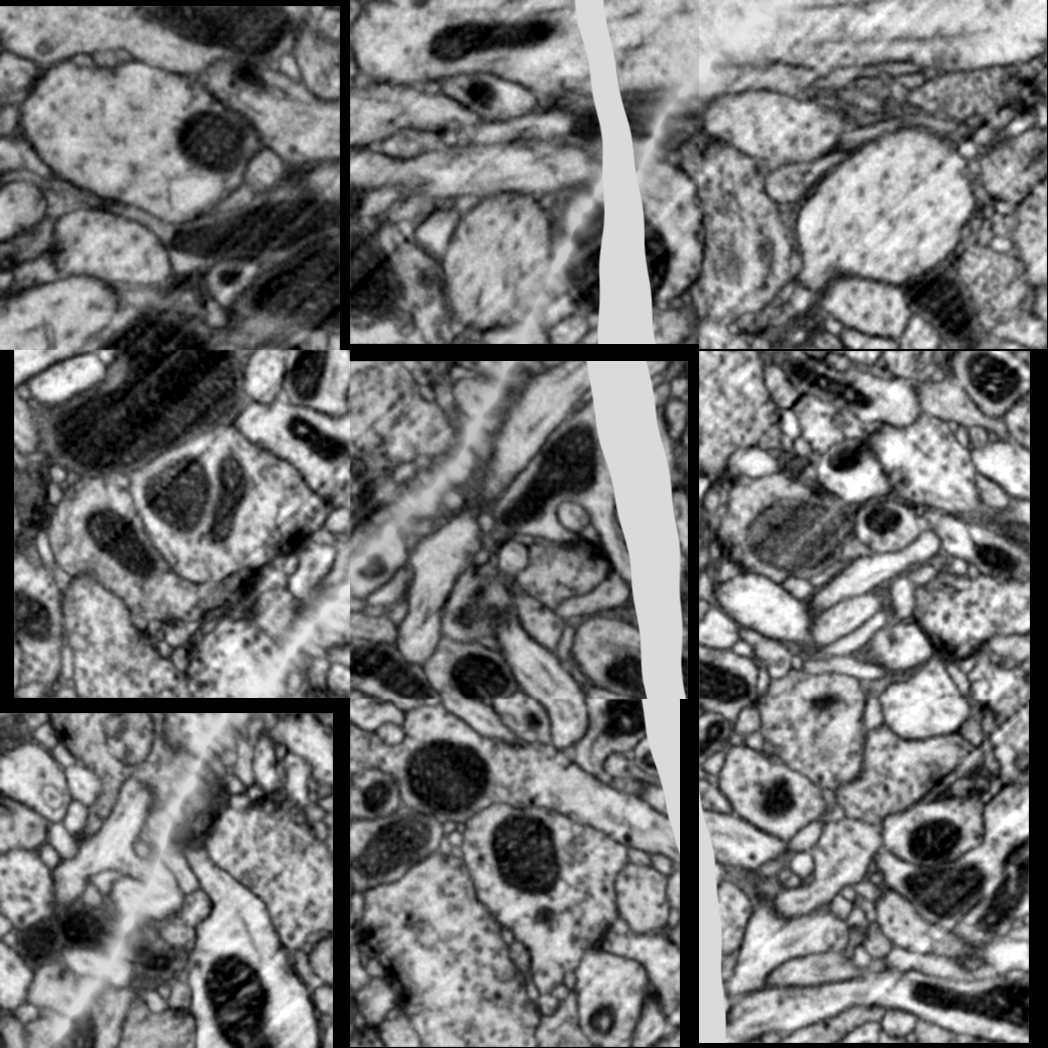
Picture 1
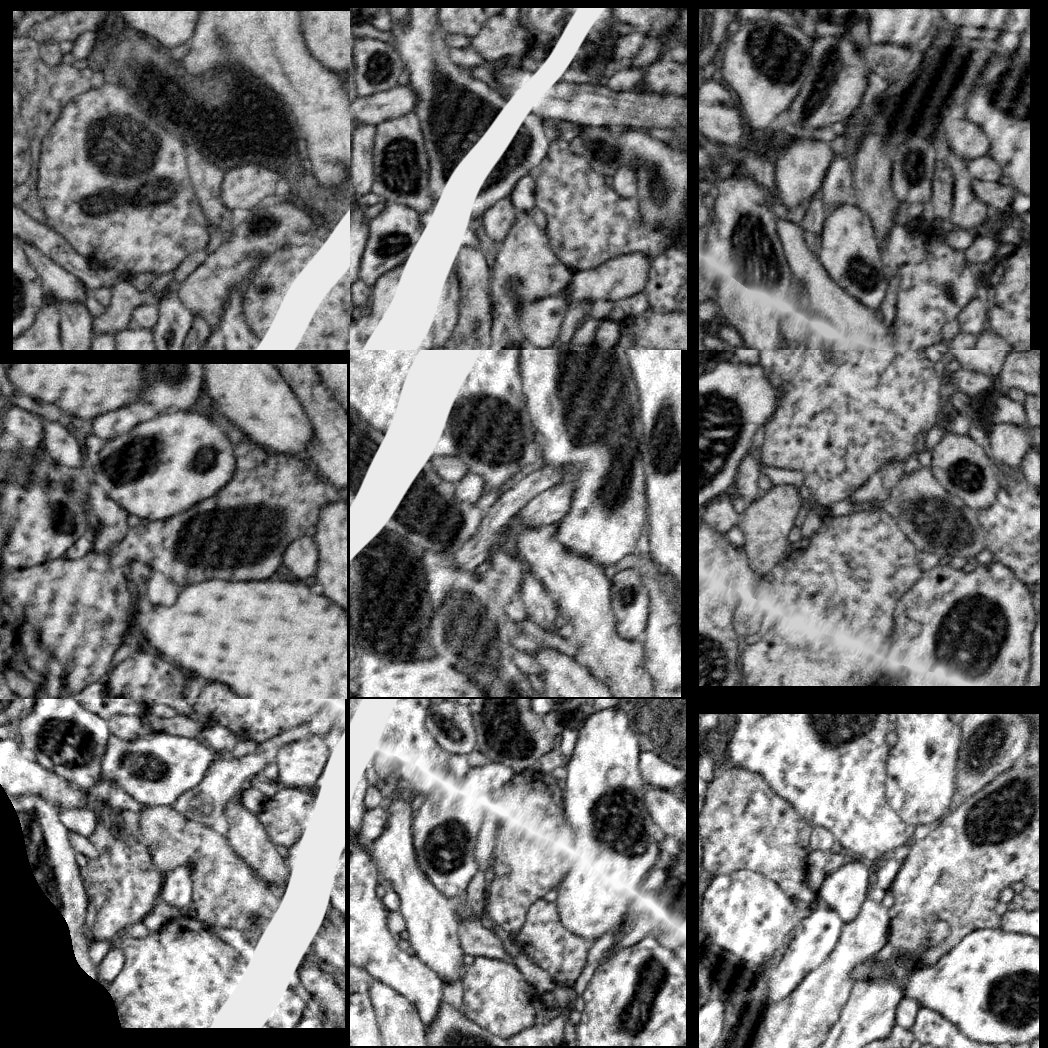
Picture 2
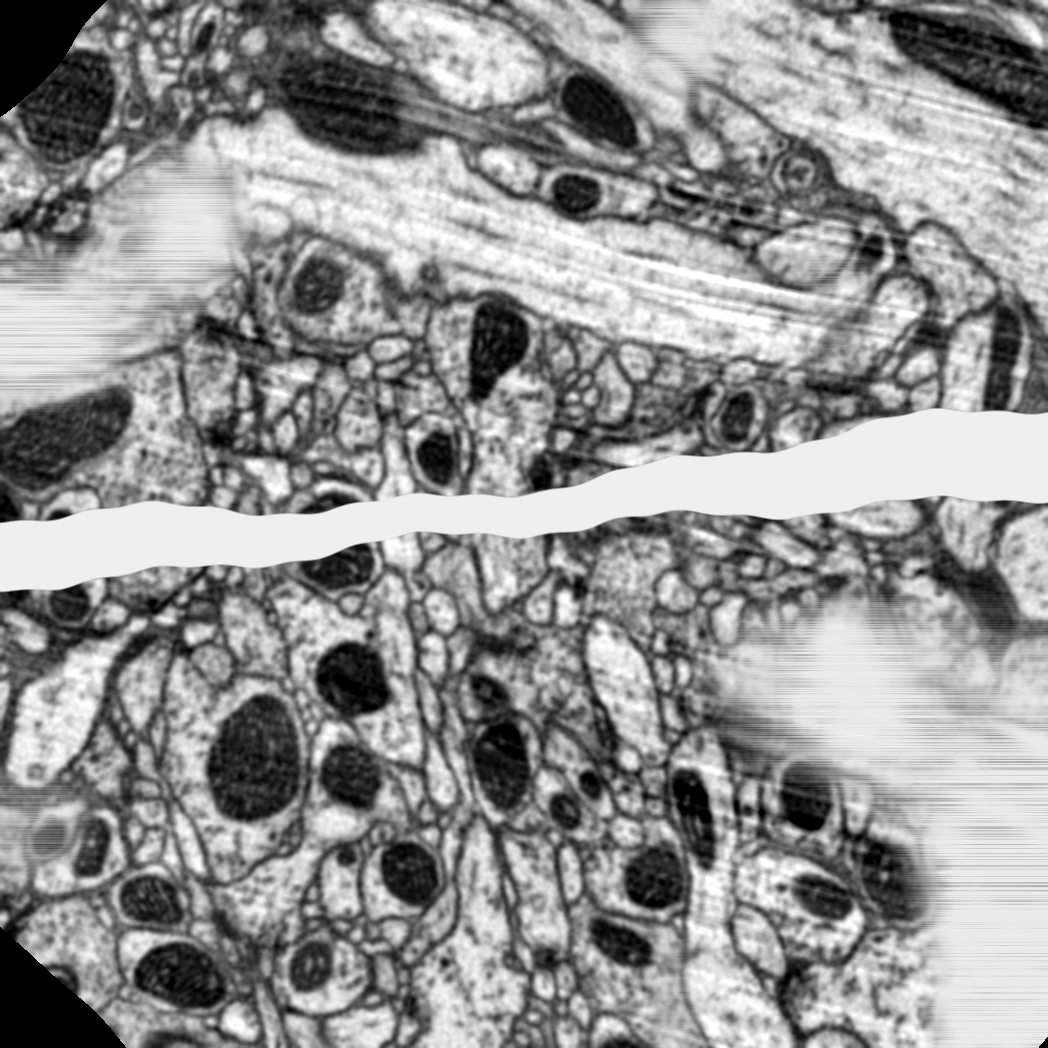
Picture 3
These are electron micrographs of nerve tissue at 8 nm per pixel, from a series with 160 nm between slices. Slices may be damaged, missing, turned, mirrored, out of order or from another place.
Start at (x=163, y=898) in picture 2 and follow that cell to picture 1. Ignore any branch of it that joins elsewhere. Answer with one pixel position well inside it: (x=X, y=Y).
(x=669, y=974)

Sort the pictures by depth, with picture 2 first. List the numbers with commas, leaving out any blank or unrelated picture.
2, 1, 3

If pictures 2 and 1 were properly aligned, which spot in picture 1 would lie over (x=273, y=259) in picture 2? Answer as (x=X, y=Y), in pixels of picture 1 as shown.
(x=347, y=395)

